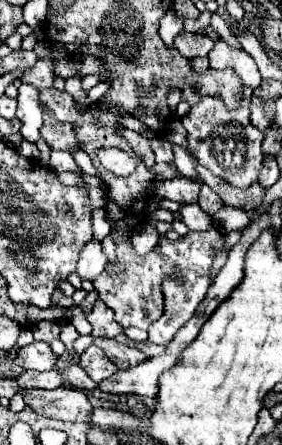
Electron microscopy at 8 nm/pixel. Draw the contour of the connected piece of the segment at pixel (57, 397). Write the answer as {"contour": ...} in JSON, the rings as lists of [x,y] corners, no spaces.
{"contour":[[[58,387],[58,389],[20,389],[24,395],[24,403],[36,413],[60,421],[70,423],[86,423],[88,413],[92,409],[88,397],[74,387]]]}

